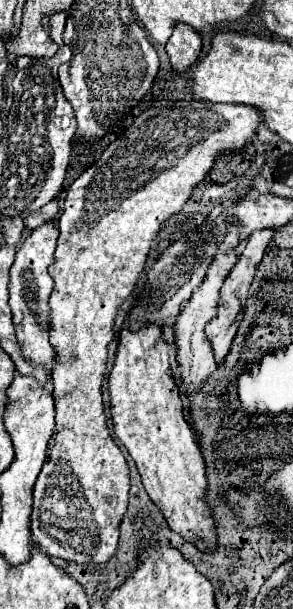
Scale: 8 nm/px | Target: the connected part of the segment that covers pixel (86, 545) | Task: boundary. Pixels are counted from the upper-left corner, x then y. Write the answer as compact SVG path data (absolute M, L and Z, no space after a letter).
M174 100L168 106L154 106L144 110L128 130L112 140L100 158L94 160L94 164L90 164L68 188L64 210L58 220L60 238L56 256L50 266L50 276L54 278L54 290L50 296L50 342L58 352L58 362L52 372L56 426L52 440L48 442L48 458L34 486L32 510L32 540L50 556L84 564L106 562L116 552L120 536L118 526L128 506L130 468L122 450L108 432L102 404L102 380L106 374L108 344L114 340L114 320L122 302L130 298L138 286L148 252L162 222L184 208L194 188L206 178L222 154L238 152L250 144L260 126L264 126L264 118L254 106L196 100Z

